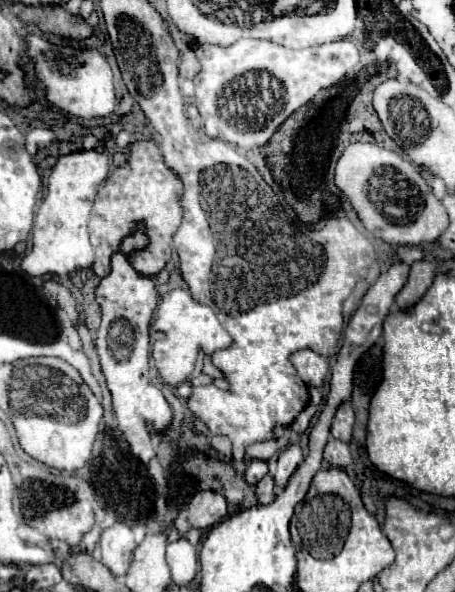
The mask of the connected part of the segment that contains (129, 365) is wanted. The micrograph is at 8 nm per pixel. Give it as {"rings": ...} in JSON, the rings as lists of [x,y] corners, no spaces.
{"rings":[[[141,229],[133,237],[127,237],[121,251],[113,255],[111,273],[103,277],[97,287],[97,301],[101,305],[101,327],[95,347],[101,359],[107,389],[113,395],[113,411],[117,413],[119,429],[127,439],[131,453],[147,465],[155,457],[149,427],[153,427],[153,431],[159,435],[167,433],[171,429],[173,409],[163,391],[149,383],[149,319],[159,295],[153,281],[149,277],[137,275],[135,269],[129,265],[129,253],[133,249],[143,249],[145,245],[147,237]]]}

